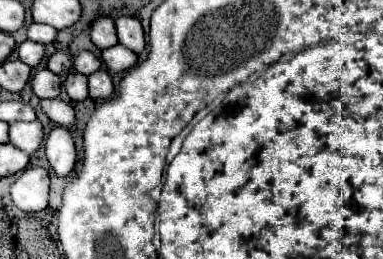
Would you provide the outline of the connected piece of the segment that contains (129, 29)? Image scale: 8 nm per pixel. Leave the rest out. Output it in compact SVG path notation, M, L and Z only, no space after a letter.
M119 17L119 19L115 19L115 27L117 27L119 43L123 47L131 49L137 55L145 49L145 33L143 33L143 27L141 27L141 23L137 19Z

